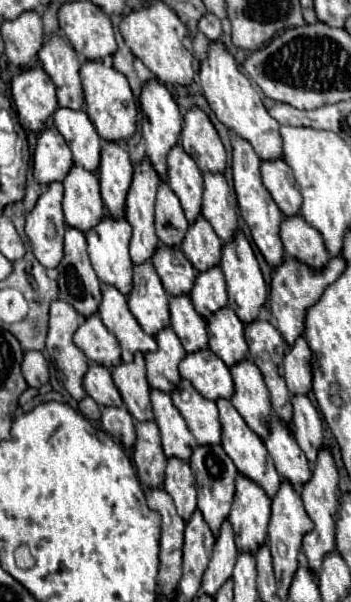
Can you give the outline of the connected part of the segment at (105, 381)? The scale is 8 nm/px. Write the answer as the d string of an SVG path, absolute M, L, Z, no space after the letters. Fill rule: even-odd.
M95 362L89 364L89 370L83 378L83 386L85 386L87 394L93 400L97 400L99 406L115 406L115 408L125 406L115 382L113 382L111 370L101 364L95 364ZM119 400L121 400L121 404L119 404Z

